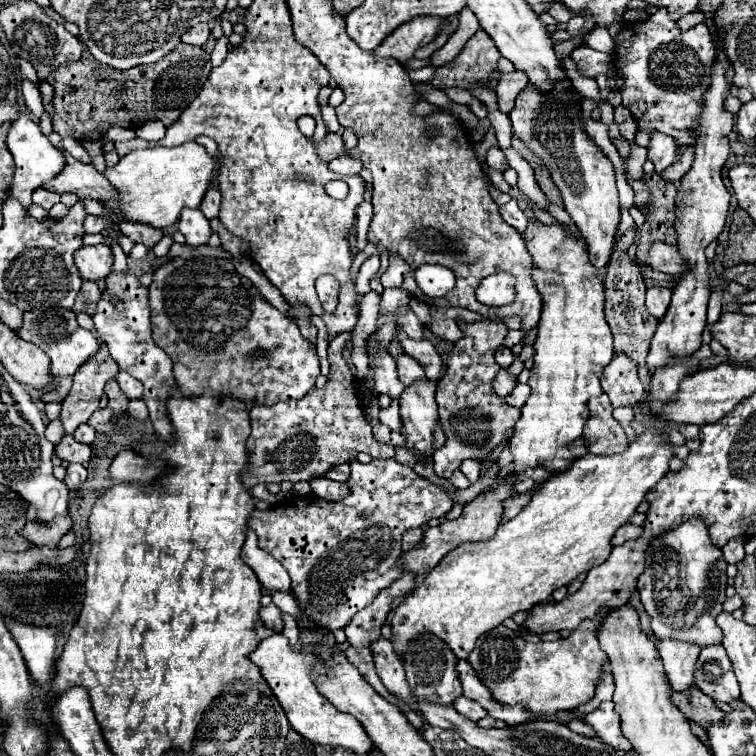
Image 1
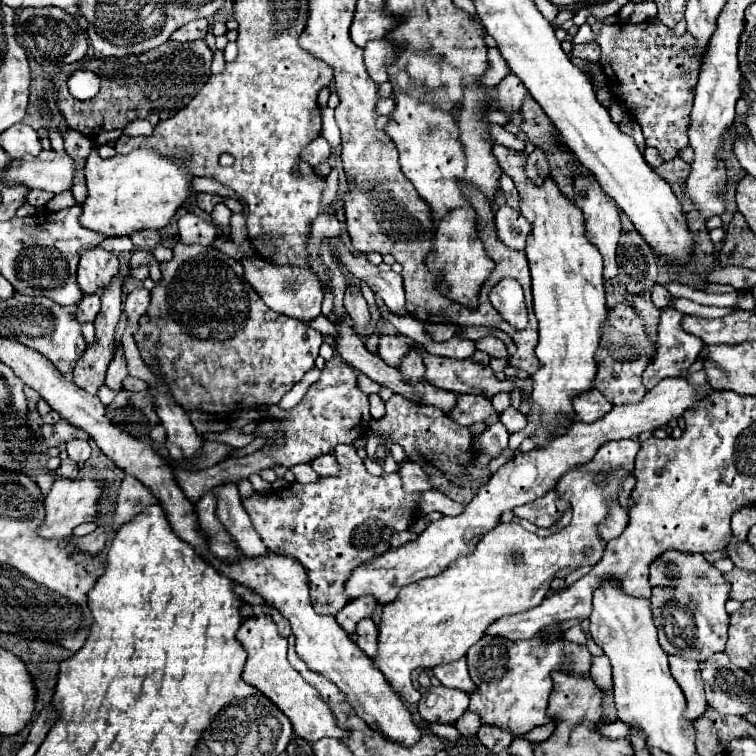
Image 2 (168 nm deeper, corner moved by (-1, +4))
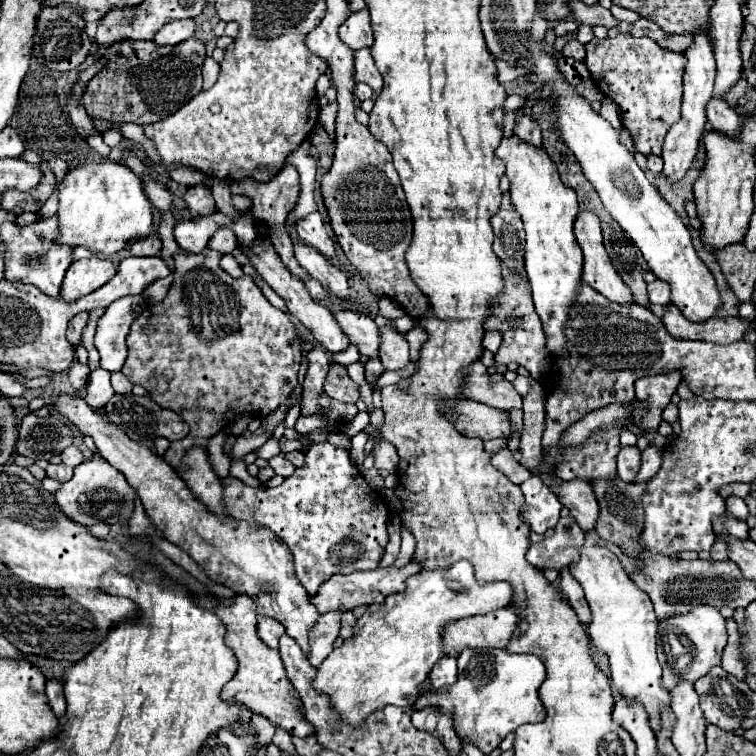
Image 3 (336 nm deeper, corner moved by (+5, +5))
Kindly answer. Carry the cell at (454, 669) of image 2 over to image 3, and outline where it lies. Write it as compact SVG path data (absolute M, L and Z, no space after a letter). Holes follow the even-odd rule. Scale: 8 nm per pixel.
M446 657L440 659L436 663L436 667L430 671L430 683L434 689L440 689L444 685L452 685L458 679L458 667L456 667L456 659L454 657Z

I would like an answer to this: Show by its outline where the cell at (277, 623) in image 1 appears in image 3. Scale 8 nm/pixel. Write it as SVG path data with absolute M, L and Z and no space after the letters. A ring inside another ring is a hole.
M260 617L258 619L258 635L268 647L278 647L278 639L280 639L280 635L284 635L284 627L276 619Z

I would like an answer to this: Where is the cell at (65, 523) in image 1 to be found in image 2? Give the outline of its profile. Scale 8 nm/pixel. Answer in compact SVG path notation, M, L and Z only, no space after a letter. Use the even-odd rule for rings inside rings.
M56 478L52 484L52 490L48 492L44 506L46 506L46 520L40 528L40 536L44 538L66 538L72 534L72 530L84 522L92 522L98 516L98 502L104 492L104 480L102 478Z

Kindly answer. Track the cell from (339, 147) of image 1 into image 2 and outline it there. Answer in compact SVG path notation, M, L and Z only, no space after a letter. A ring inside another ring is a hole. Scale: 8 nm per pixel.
M318 136L316 140L312 140L302 152L300 152L300 160L308 162L312 168L316 168L322 160L326 160L330 156L330 144L326 142L326 138Z

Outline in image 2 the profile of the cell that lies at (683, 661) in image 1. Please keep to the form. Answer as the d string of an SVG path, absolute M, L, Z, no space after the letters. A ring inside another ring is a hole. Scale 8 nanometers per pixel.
M670 656L670 670L678 686L682 688L686 696L686 720L694 724L708 708L706 698L704 698L704 688L702 688L702 676L700 676L700 664L682 660L680 656Z

